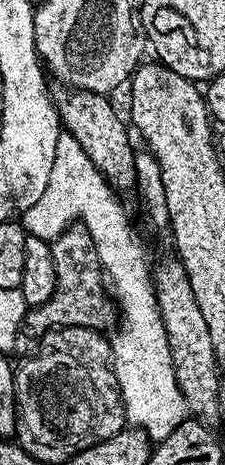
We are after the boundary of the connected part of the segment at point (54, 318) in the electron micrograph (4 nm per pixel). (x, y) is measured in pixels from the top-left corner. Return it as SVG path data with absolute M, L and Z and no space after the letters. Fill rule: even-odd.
M76 222L61 233L56 240L50 241L51 253L53 254L53 270L57 274L57 282L53 290L53 298L36 308L28 308L22 324L19 325L20 345L38 345L39 339L49 334L55 328L94 328L96 330L107 330L111 319L116 319L117 308L105 287L105 277L102 268L99 267L99 256L95 253L95 243L91 240L86 228Z

